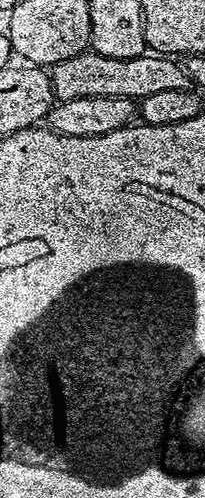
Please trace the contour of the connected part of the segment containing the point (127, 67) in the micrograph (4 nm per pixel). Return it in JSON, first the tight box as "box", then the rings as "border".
{"box":[50,49,189,101],"border":[[[89,49],[81,55],[66,57],[66,61],[52,64],[50,68],[52,92],[59,101],[74,101],[74,97],[122,97],[139,101],[150,97],[150,93],[159,93],[162,89],[182,89],[189,86],[187,70],[176,63],[179,62],[175,58],[165,57],[159,53],[145,53],[138,57],[119,59],[118,57],[102,57],[97,51]]]}

